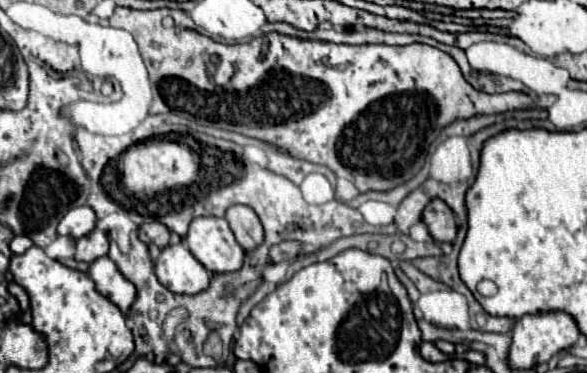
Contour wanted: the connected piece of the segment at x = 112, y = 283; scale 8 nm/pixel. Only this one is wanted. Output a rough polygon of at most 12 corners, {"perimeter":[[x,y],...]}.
{"perimeter":[[101,256],[89,264],[97,292],[123,312],[133,304],[133,284]]}

